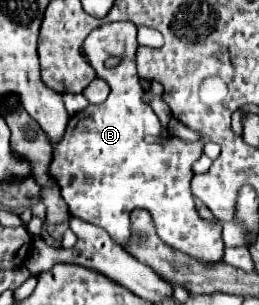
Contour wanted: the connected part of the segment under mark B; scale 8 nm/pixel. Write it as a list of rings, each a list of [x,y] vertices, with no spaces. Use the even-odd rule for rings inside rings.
[[[130,21],[104,23],[86,37],[88,61],[96,75],[110,85],[110,95],[104,103],[88,105],[70,117],[62,141],[54,147],[50,175],[58,179],[70,213],[106,229],[118,245],[124,245],[130,235],[130,211],[144,207],[152,213],[156,233],[166,245],[198,261],[210,261],[210,265],[224,261],[222,223],[202,219],[190,191],[192,165],[204,153],[204,143],[188,143],[172,133],[164,143],[146,141],[146,137],[162,137],[164,127],[152,107],[142,105],[144,91],[134,65],[136,47],[136,25]],[[112,55],[122,57],[122,63],[108,69],[104,61]]]

